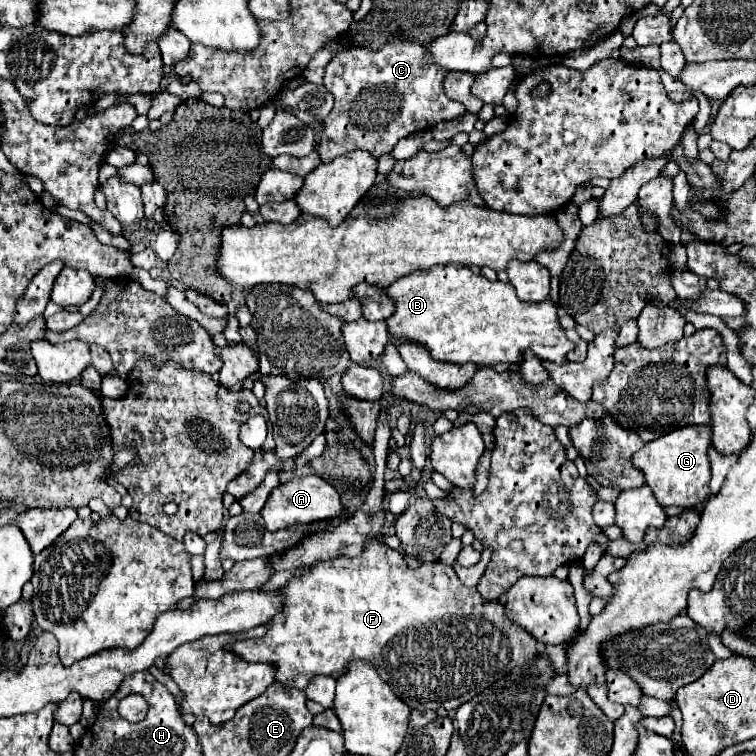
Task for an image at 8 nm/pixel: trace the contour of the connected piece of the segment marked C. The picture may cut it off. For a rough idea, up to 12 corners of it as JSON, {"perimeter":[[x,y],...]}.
{"perimeter":[[405,38],[325,68],[321,162],[463,116]]}

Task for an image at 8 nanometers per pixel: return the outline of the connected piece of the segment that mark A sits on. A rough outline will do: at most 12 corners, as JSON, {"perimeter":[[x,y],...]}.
{"perimeter":[[317,474],[283,482],[261,510],[271,532],[339,518],[339,492]]}

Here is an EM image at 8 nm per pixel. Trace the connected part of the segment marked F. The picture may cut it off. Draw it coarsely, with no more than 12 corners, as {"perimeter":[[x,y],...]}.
{"perimeter":[[367,540],[281,588],[247,662],[305,690],[369,660],[457,710],[539,654],[453,568]]}

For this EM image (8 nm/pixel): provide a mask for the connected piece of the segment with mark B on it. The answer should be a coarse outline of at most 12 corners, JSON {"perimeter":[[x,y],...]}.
{"perimeter":[[433,266],[387,288],[393,336],[445,362],[567,362],[547,298]]}

